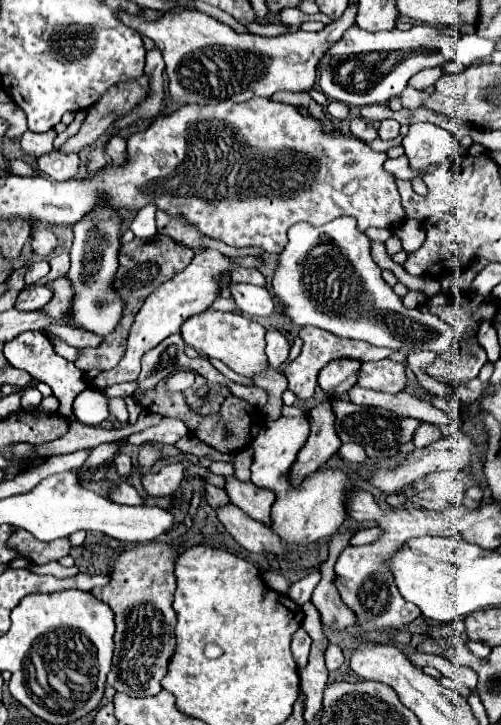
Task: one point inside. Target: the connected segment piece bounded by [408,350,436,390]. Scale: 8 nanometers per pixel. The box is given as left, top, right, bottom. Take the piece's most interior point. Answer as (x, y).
(416, 359)

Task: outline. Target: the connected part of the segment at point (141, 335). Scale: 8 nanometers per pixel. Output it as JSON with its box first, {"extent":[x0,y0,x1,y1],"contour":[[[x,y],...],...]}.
{"extent":[92,250,260,388],"contour":[[[204,250],[200,254],[194,256],[192,264],[174,276],[174,280],[164,282],[160,288],[156,288],[148,300],[144,302],[144,308],[140,308],[140,312],[136,314],[136,322],[130,330],[130,338],[128,338],[128,346],[126,346],[126,354],[120,360],[120,364],[112,370],[100,372],[94,380],[92,386],[94,388],[104,388],[104,386],[112,386],[118,382],[132,382],[138,378],[140,374],[140,360],[142,356],[152,350],[154,346],[158,346],[164,338],[168,338],[170,334],[178,334],[180,326],[184,324],[184,320],[188,320],[190,316],[194,316],[196,312],[206,310],[220,294],[220,280],[224,272],[232,272],[232,268],[236,266],[244,266],[244,268],[258,268],[260,260],[246,256],[240,260],[230,260],[226,256],[222,256],[218,250]]]}

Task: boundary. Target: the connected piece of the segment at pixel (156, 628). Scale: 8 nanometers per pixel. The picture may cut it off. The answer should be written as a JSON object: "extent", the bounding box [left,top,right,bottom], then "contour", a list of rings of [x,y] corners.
{"extent":[92,542,180,698],"contour":[[[150,542],[150,544],[134,546],[132,550],[126,550],[116,558],[110,584],[104,588],[92,590],[92,594],[98,600],[106,602],[116,614],[116,634],[114,634],[116,650],[114,650],[114,658],[112,658],[112,670],[108,674],[108,684],[112,684],[116,688],[116,692],[136,696],[136,698],[148,698],[162,690],[160,680],[166,674],[168,662],[170,662],[170,658],[174,654],[174,646],[176,646],[176,642],[174,642],[176,614],[172,608],[172,596],[176,590],[174,564],[176,564],[178,556],[180,556],[180,550],[168,542]]]}

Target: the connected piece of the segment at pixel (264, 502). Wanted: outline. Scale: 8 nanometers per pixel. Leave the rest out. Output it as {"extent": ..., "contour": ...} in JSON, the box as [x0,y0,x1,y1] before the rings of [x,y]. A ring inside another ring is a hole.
{"extent":[226,478,274,524],"contour":[[[226,478],[226,494],[232,504],[242,508],[250,518],[260,520],[262,524],[272,524],[270,508],[274,504],[274,492],[254,486],[252,482],[240,482],[236,478]]]}

